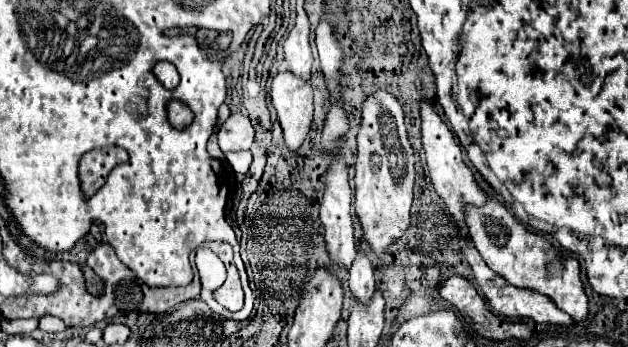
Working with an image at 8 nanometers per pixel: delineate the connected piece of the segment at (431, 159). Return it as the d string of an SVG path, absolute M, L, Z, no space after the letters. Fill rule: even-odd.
M428 99L420 101L420 119L422 119L422 147L424 147L424 153L426 153L426 163L428 163L428 169L430 169L432 185L434 185L436 193L448 205L448 211L452 213L452 217L462 227L462 233L468 235L468 227L464 223L464 211L462 209L464 209L466 203L484 203L486 197L484 197L482 189L478 187L478 183L474 181L472 171L462 161L462 151L460 151L458 143L454 141L452 131L440 119L440 115L436 113L434 105Z

